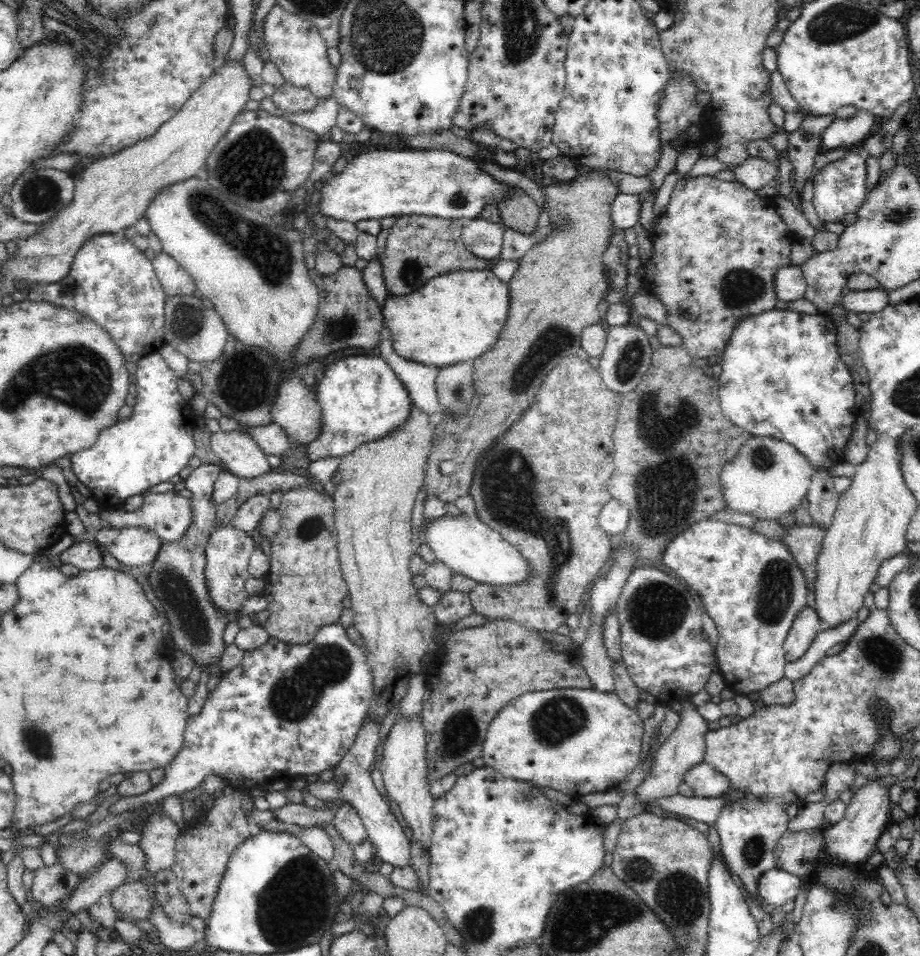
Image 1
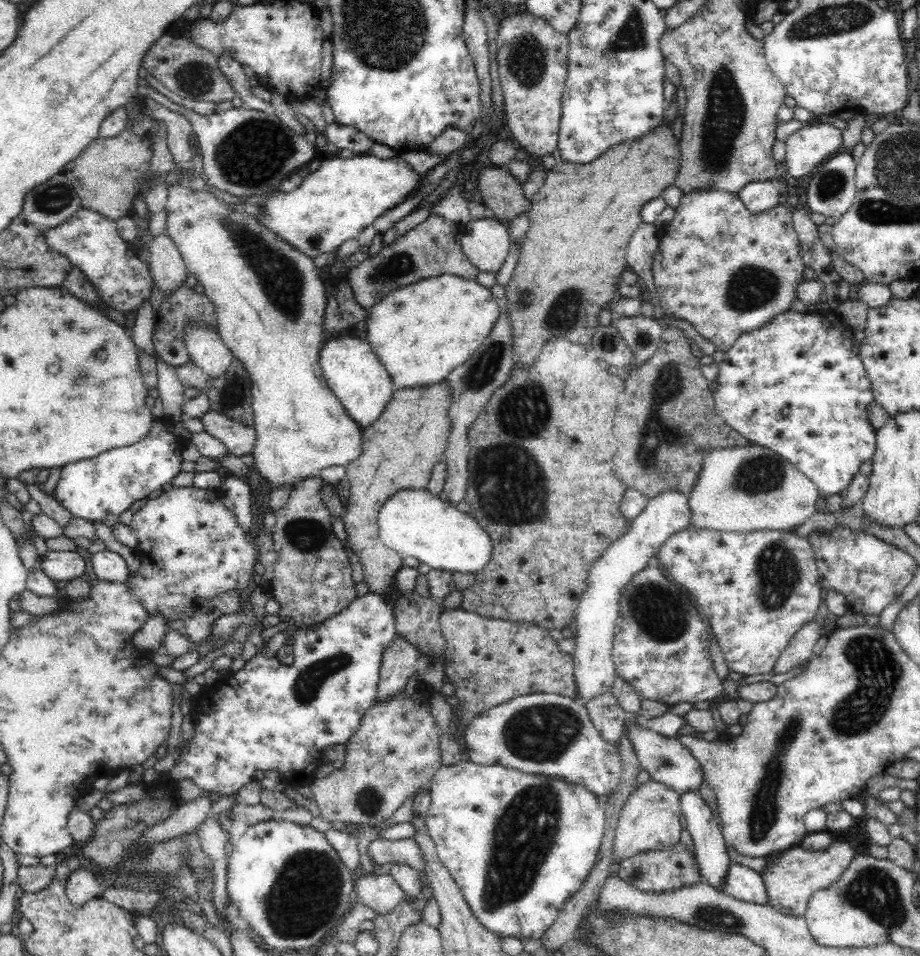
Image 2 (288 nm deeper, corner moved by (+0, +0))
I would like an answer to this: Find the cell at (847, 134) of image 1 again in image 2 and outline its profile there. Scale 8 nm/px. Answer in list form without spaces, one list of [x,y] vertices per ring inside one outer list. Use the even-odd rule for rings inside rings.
[[[832,124],[802,126],[786,140],[786,176],[800,180],[806,174],[814,174],[820,164],[842,150],[842,144],[842,132]]]

